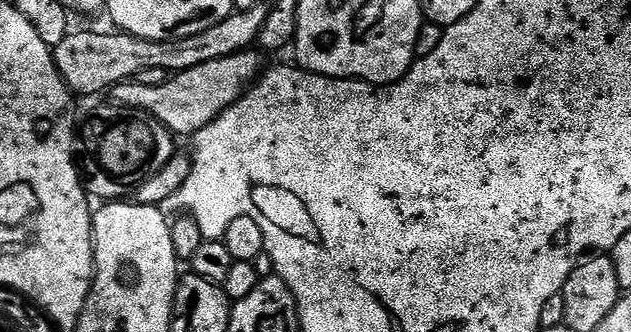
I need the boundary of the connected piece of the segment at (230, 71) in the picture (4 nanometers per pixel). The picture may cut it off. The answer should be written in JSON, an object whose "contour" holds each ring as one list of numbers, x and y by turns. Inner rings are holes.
{"contour":[[253,49,219,57,219,61,207,61,207,65,195,65,195,69,176,72,166,78,163,85,148,87,136,81,119,83,112,88,112,102,119,107,144,111,146,115,158,119,174,136,192,137,199,129,211,125,211,121,223,114,236,99,240,99,243,89,248,88,262,74,260,57]]}

